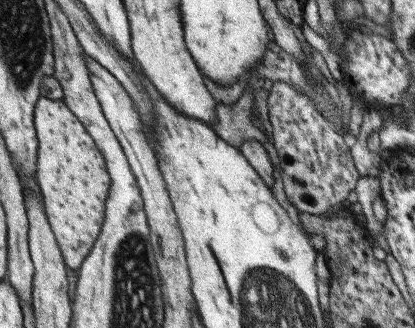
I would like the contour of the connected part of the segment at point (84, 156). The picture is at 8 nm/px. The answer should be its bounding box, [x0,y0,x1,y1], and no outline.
[35,95,108,271]

